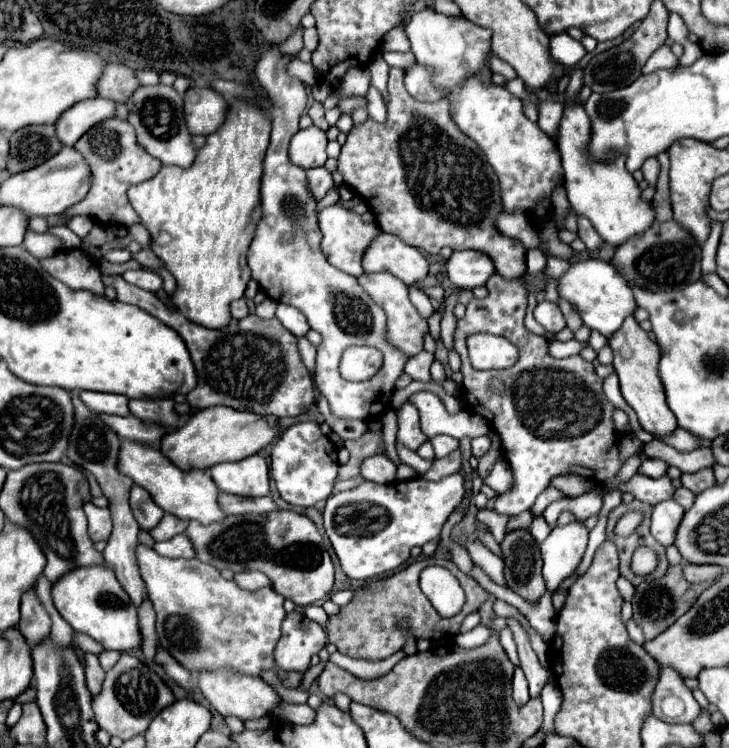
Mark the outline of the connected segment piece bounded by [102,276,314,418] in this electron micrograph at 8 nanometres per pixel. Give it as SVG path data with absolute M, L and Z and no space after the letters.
M122 276L102 278L104 284L112 284L116 288L118 300L150 312L182 336L198 376L196 388L188 394L190 406L198 410L210 406L230 406L234 410L256 412L260 416L286 418L298 416L314 404L314 382L300 358L296 346L298 340L280 324L278 318L262 320L254 314L248 314L242 320L232 318L228 326L220 330L212 330L190 322L176 308L166 306L156 294L124 282Z

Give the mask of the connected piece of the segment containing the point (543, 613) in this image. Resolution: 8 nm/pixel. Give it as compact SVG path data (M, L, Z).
M478 566L472 568L472 578L484 586L484 590L488 590L490 594L494 594L498 600L508 602L510 606L518 608L526 620L530 622L530 626L542 636L544 642L550 642L556 634L556 610L552 606L552 592L544 592L544 596L540 596L538 602L528 604L524 598L516 596L510 588L502 588L498 584L494 584Z

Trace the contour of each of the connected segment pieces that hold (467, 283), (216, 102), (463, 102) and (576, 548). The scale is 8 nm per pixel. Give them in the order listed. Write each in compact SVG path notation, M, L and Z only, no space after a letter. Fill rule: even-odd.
M462 250L452 252L446 262L446 276L458 288L478 288L488 282L488 278L496 272L492 258L484 252L476 250Z
M192 86L184 94L184 120L192 136L208 136L220 128L226 116L226 100L212 88Z
M424 6L406 22L406 34L416 60L434 68L434 84L450 90L454 122L482 148L496 170L504 212L522 210L530 214L530 208L540 198L550 198L552 190L562 180L560 152L556 142L524 116L522 102L516 96L506 88L480 82L478 72L490 52L490 32L466 18L452 18Z
M582 520L558 526L540 544L544 560L544 580L548 590L556 592L558 586L576 570L588 544L588 528Z

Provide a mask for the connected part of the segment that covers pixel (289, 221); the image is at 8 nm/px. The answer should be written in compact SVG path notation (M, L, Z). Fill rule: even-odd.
M268 48L256 64L256 80L270 96L272 112L272 136L264 160L262 176L262 220L256 226L252 244L248 248L248 266L252 280L276 302L298 308L312 330L322 334L322 344L316 356L316 386L322 390L330 404L330 412L336 418L368 420L376 416L376 410L384 410L390 404L394 382L402 374L408 360L398 348L386 344L386 316L380 306L360 288L360 282L332 268L324 252L320 252L320 228L316 214L316 200L308 188L306 170L294 166L288 160L288 142L300 130L298 120L304 114L306 92L302 82L288 74L288 64L298 54L282 54L280 48ZM348 346L372 346L382 352L384 364L372 380L350 382L340 376L340 358Z

